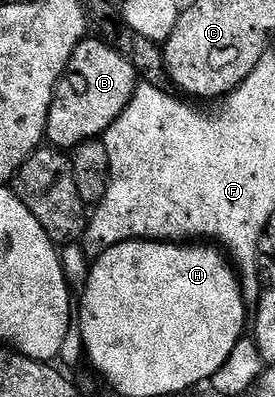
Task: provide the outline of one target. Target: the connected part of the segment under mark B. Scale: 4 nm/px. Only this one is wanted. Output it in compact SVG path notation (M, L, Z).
M83 39L72 51L68 67L54 89L52 107L48 111L46 141L59 151L72 151L85 141L101 138L128 107L140 75L116 51L101 39Z

